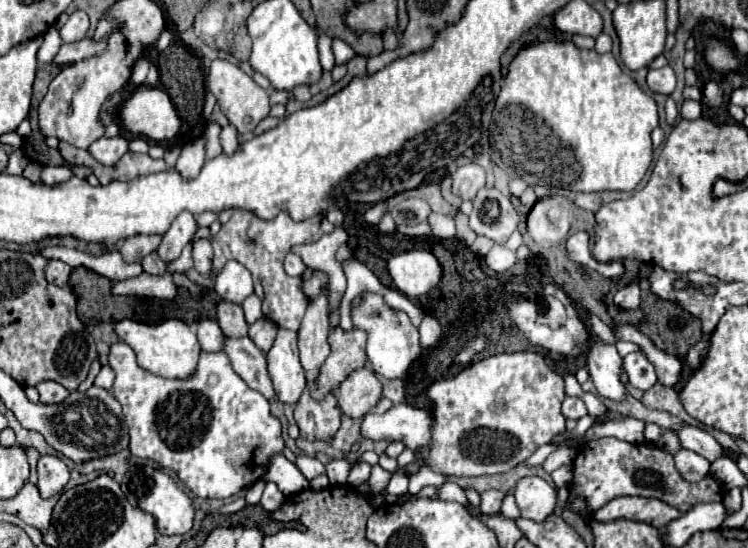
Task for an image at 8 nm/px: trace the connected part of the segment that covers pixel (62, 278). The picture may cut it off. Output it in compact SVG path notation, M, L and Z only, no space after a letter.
M49 259L47 261L47 269L45 269L45 277L49 283L53 285L59 285L59 287L67 287L67 277L71 273L71 267L63 261L55 261L55 259Z

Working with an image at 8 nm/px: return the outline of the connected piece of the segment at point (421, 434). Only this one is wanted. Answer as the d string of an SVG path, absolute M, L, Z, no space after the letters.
M405 403L393 405L383 415L369 411L361 419L359 433L371 441L403 441L409 449L421 451L425 457L425 445L431 439L431 413Z

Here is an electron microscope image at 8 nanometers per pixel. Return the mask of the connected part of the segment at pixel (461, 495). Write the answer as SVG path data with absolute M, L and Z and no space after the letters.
M447 481L443 487L439 487L439 499L457 501L457 503L461 503L461 505L469 505L465 491L463 491L457 483L449 483L449 481Z

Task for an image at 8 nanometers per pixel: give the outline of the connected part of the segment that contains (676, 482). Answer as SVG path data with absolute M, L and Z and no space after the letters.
M601 437L589 441L575 459L575 477L573 491L583 495L589 503L589 513L595 513L615 497L637 495L637 497L655 497L667 505L679 509L681 513L689 511L699 501L723 501L723 489L717 479L707 475L699 483L687 483L673 465L673 455L663 449L641 443L631 445L615 437Z

